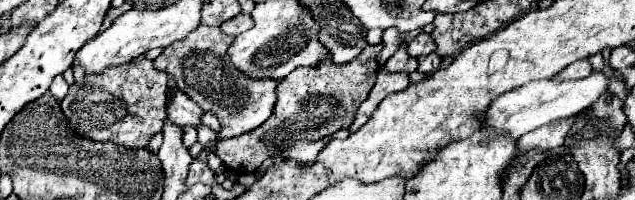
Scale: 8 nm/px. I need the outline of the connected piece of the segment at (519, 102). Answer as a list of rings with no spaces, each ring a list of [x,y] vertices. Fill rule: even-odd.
[[[591,72],[591,76],[579,80],[533,80],[523,88],[499,96],[485,112],[483,128],[495,128],[497,132],[507,132],[511,138],[519,138],[543,124],[549,124],[559,118],[569,118],[591,108],[595,100],[603,92],[607,92],[607,88],[609,76],[605,76],[603,72]]]

